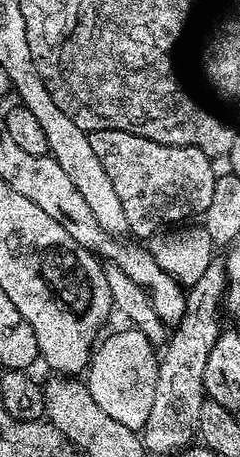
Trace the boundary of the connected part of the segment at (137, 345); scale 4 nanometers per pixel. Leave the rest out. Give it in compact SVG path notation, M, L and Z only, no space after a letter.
M126 328L112 337L102 338L86 370L85 384L97 402L97 407L101 407L105 415L117 419L117 423L125 423L125 427L139 431L143 429L153 409L159 362L157 349L149 339L139 329Z

